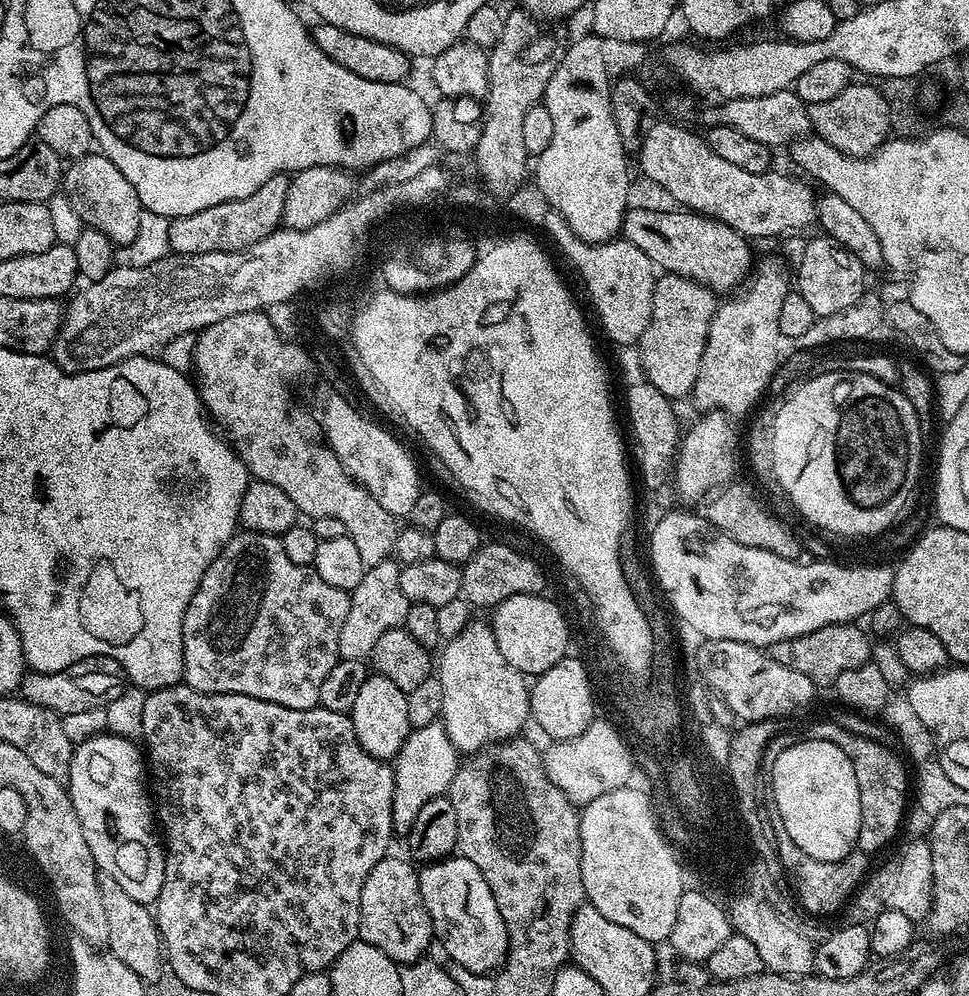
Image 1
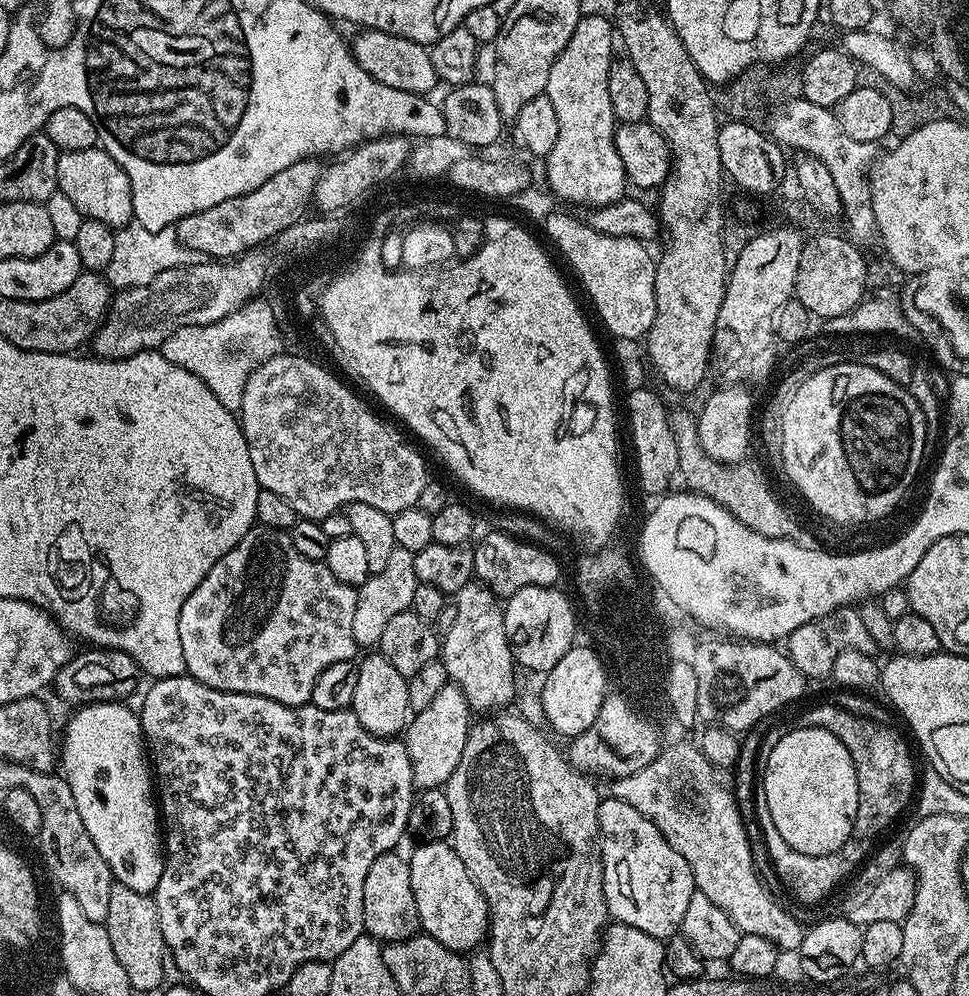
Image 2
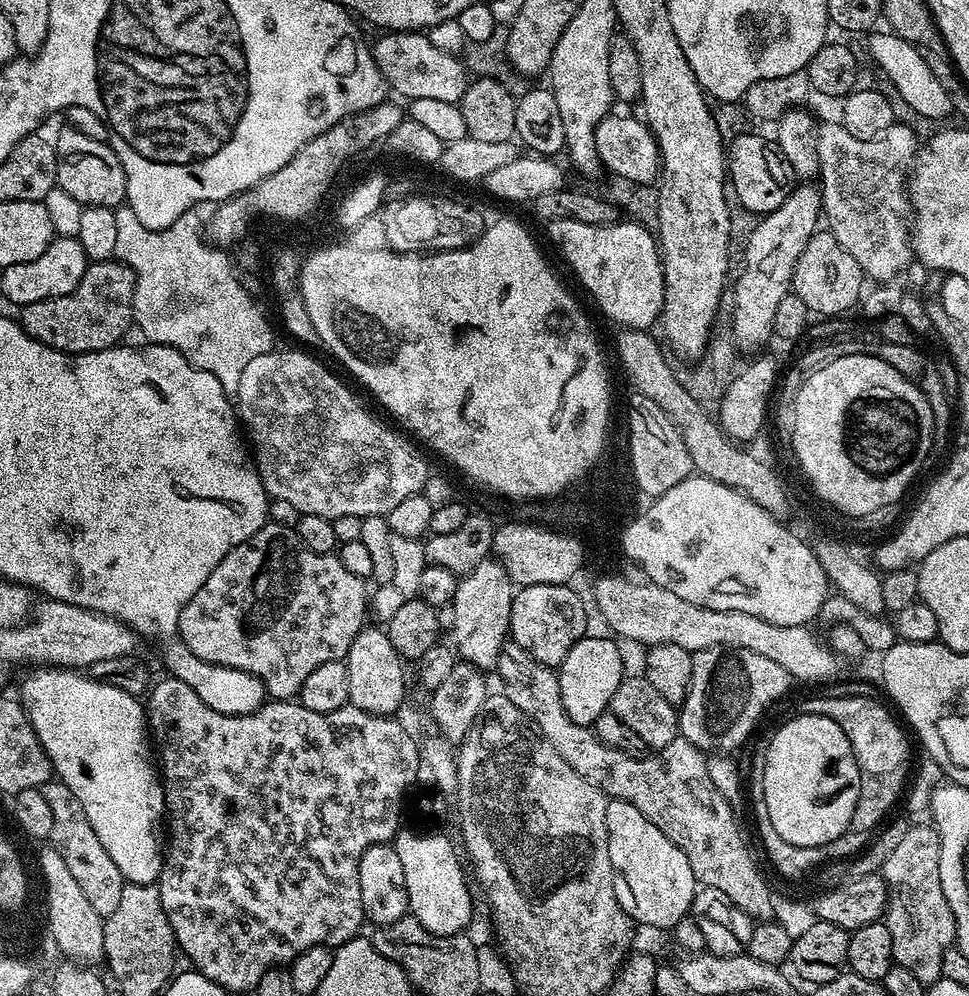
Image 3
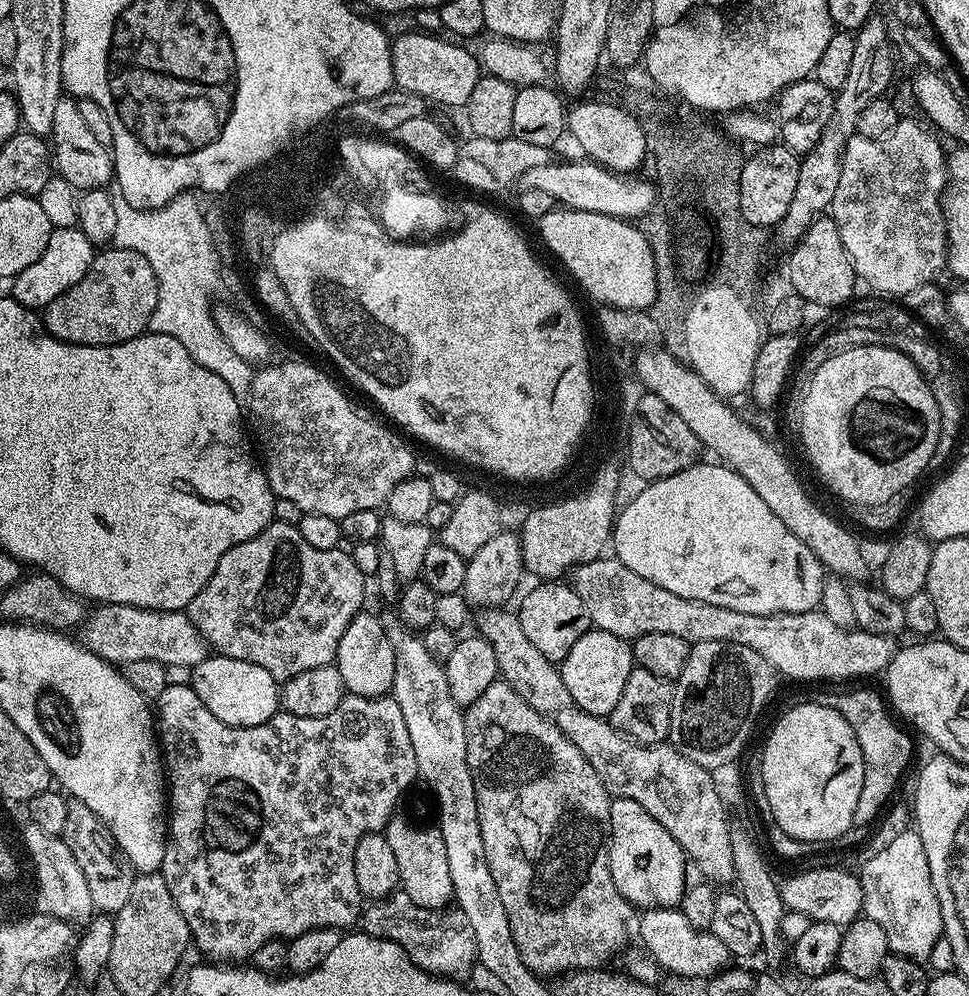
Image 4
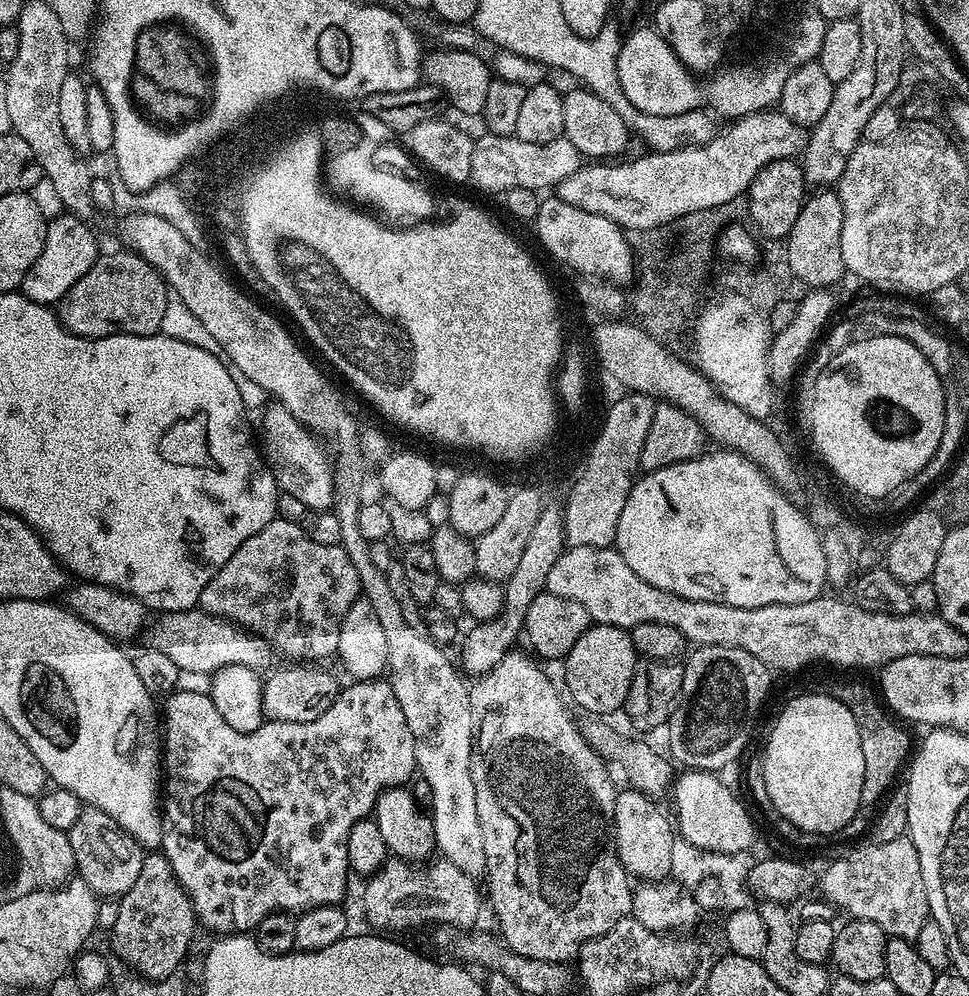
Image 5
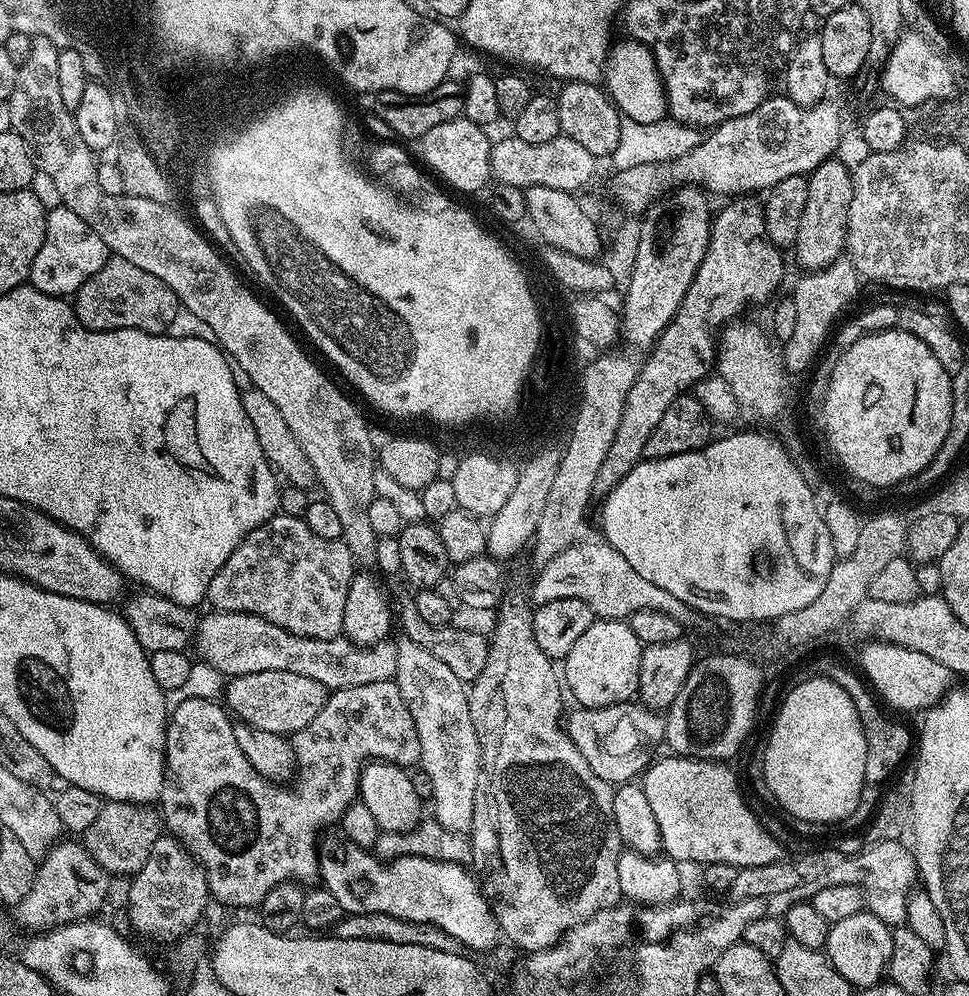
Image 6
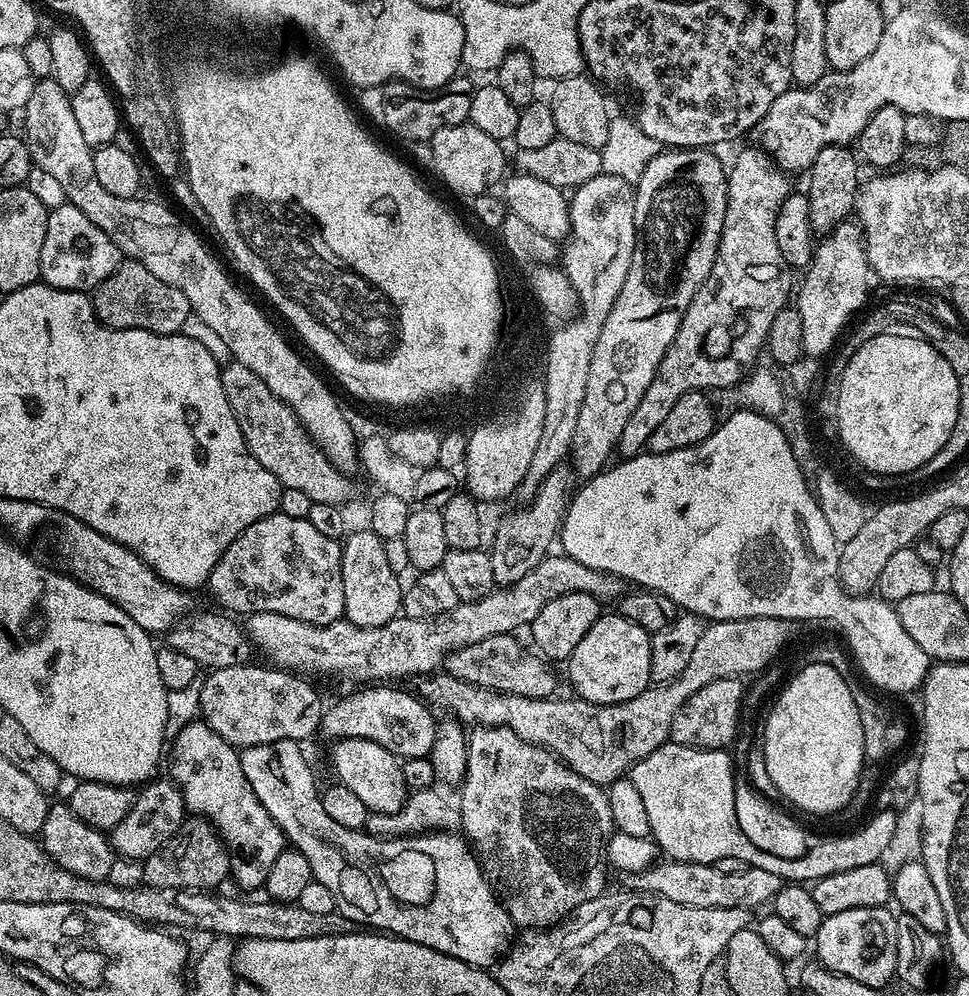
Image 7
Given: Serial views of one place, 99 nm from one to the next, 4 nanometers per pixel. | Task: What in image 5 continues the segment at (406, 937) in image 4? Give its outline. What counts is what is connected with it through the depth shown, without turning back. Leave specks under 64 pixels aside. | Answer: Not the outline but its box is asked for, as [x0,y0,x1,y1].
[364,858,480,930]

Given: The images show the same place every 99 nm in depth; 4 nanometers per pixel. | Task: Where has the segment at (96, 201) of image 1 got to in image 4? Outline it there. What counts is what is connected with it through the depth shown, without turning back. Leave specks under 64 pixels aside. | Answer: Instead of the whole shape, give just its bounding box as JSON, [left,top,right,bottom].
[50,95,114,193]

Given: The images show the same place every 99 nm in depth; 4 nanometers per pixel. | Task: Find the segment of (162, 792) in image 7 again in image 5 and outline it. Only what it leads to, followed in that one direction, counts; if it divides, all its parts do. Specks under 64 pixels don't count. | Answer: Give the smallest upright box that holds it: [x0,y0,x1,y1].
[67,807,146,897]

